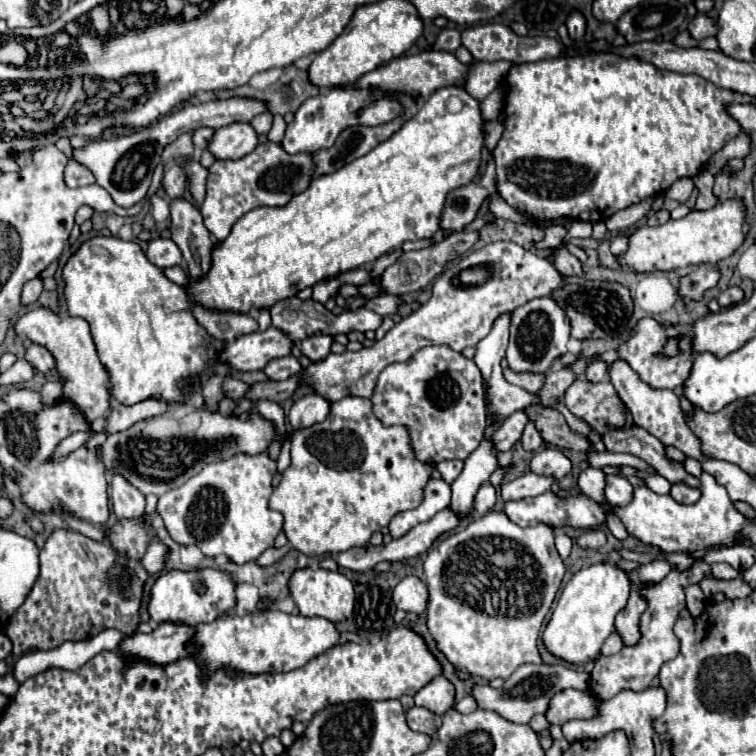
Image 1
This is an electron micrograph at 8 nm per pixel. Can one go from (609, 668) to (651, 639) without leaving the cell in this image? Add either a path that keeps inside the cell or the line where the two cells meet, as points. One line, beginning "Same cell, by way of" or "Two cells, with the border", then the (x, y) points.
Same cell, by way of (639, 662)

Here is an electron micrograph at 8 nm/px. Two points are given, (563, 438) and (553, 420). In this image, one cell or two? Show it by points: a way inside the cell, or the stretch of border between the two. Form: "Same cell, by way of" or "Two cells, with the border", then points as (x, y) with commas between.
Same cell, by way of (556, 430)

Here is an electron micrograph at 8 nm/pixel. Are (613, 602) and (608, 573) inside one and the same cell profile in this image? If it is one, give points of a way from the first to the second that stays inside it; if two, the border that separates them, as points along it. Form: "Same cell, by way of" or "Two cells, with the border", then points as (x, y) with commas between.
Same cell, by way of (614, 588)

